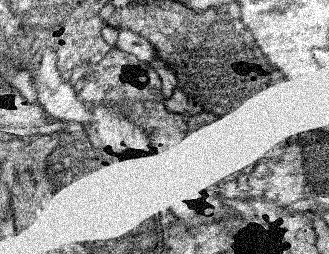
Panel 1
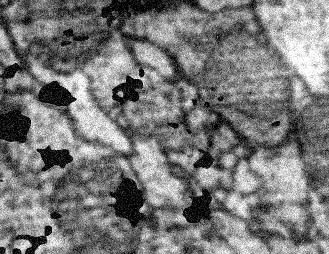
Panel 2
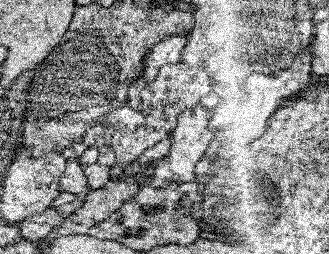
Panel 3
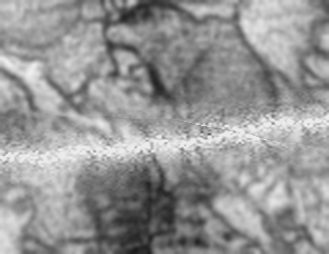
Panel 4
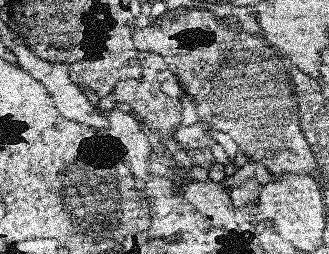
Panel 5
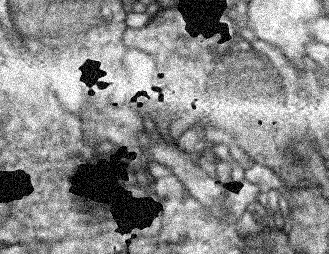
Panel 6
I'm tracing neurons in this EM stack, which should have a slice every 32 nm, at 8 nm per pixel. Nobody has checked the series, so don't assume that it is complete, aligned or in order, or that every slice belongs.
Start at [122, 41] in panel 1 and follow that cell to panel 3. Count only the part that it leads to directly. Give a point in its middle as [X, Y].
[168, 50]

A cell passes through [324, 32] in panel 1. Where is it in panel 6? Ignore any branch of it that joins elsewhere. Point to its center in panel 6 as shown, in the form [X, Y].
[278, 8]

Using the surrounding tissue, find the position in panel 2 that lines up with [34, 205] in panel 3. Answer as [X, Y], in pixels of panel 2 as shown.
[279, 215]

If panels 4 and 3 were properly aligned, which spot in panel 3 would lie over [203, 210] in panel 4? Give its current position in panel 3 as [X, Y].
[144, 194]

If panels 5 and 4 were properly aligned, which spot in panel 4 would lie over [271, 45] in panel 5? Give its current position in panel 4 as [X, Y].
[248, 46]

